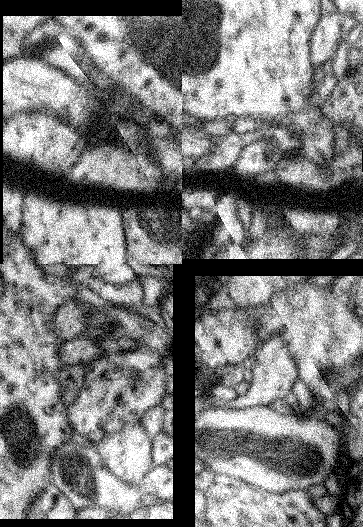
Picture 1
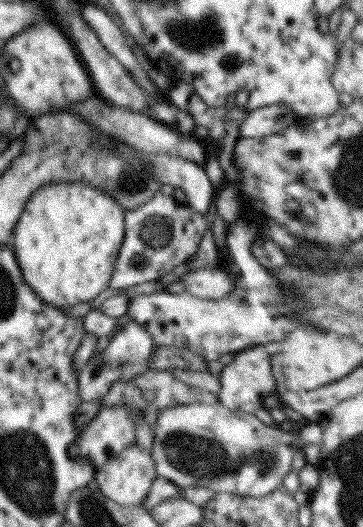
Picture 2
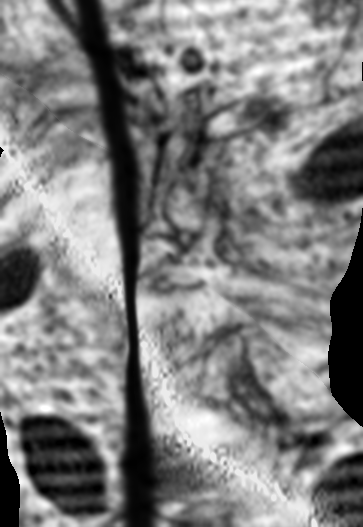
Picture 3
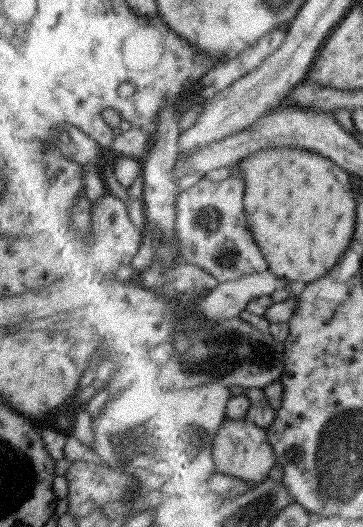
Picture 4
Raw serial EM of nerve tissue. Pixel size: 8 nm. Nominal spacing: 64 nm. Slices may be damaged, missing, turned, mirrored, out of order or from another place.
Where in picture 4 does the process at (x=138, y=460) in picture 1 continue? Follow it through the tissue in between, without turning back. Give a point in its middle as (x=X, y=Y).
(x=241, y=451)

